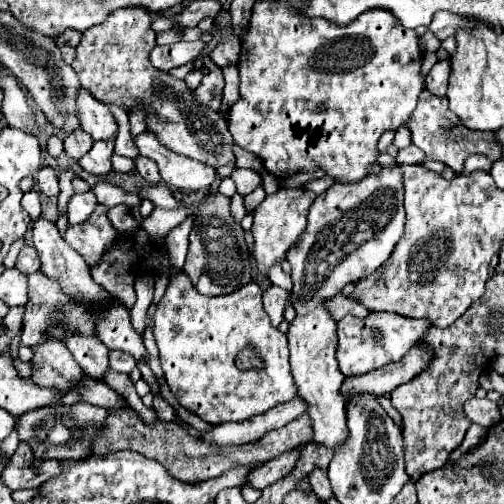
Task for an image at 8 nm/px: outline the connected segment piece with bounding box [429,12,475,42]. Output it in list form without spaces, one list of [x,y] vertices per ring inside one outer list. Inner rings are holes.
[[[439,12],[435,16],[435,20],[431,22],[429,30],[443,42],[445,38],[449,36],[455,36],[459,28],[465,28],[465,30],[473,30],[475,24],[473,22],[465,22],[465,20],[459,20],[457,16],[451,16],[449,12]]]

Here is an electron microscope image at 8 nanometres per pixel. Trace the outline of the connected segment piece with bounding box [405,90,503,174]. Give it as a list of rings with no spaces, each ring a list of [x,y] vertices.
[[[427,90],[421,92],[417,108],[409,116],[405,126],[411,130],[411,144],[415,144],[419,150],[423,150],[427,158],[449,166],[455,174],[463,172],[465,160],[471,154],[483,154],[491,162],[497,162],[503,156],[503,148],[497,142],[493,132],[477,132],[477,130],[465,128],[455,114],[451,118],[451,112],[449,112],[449,106],[447,106],[447,98],[431,96],[431,92],[427,92]]]

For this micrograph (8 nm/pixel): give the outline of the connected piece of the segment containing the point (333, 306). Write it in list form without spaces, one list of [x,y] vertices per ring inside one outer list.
[[[339,294],[339,296],[335,296],[333,300],[329,300],[327,302],[327,310],[331,312],[331,316],[339,322],[343,316],[347,316],[347,314],[353,314],[353,316],[359,316],[359,318],[365,318],[367,314],[369,314],[369,310],[365,308],[365,306],[361,306],[357,300],[353,300],[351,296],[347,298],[347,296],[343,296],[343,294]]]

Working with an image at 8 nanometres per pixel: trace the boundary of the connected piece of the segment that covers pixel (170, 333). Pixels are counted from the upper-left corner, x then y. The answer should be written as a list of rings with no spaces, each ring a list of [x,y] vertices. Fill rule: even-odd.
[[[179,270],[175,276],[169,278],[169,286],[161,302],[157,304],[155,316],[153,316],[153,336],[159,348],[159,360],[163,368],[163,376],[175,394],[181,408],[189,410],[191,414],[199,416],[201,420],[207,420],[209,424],[221,424],[221,422],[243,422],[253,416],[265,414],[277,404],[283,404],[297,396],[295,380],[291,376],[289,368],[289,346],[287,336],[271,326],[271,320],[267,312],[263,310],[261,302],[261,288],[255,282],[249,282],[247,286],[225,294],[225,296],[203,296],[199,294],[187,274]],[[253,346],[257,354],[263,356],[265,368],[263,370],[239,370],[235,366],[235,354],[243,348]]]

